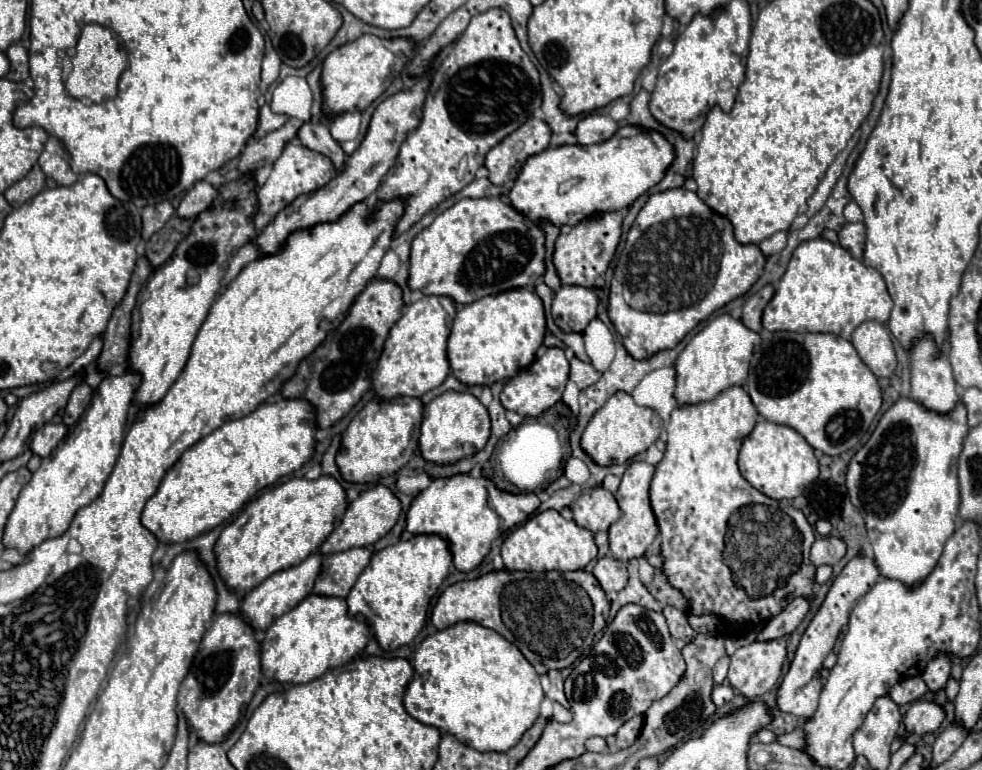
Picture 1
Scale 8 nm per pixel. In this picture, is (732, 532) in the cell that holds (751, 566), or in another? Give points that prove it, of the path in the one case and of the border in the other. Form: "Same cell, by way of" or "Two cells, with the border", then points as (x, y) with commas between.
Same cell, by way of (742, 549)

